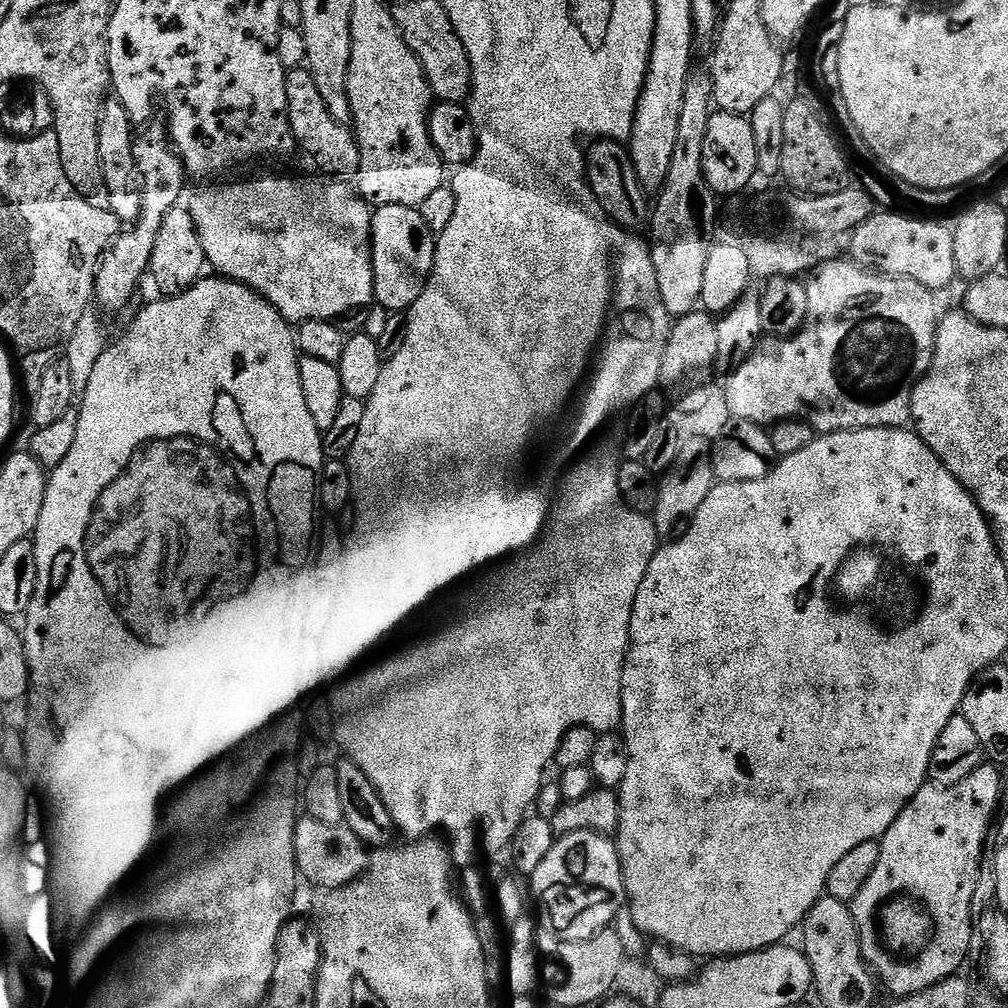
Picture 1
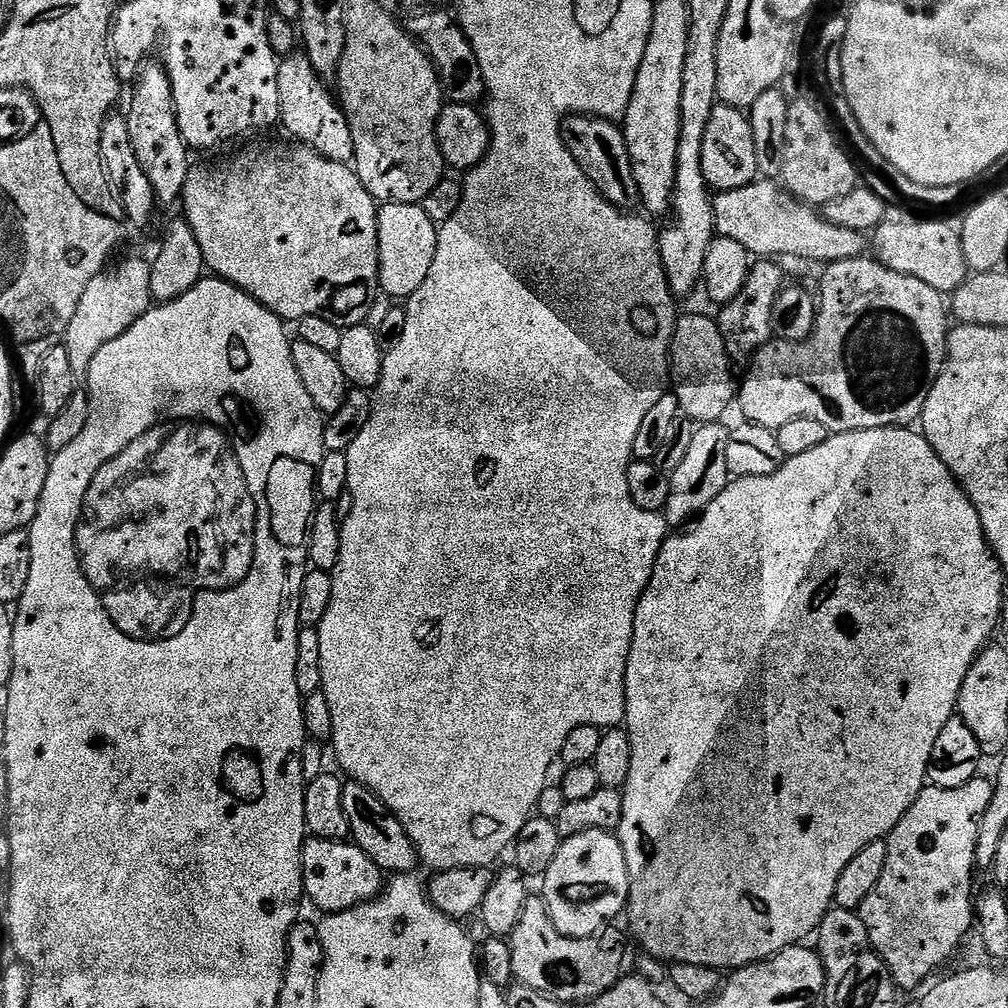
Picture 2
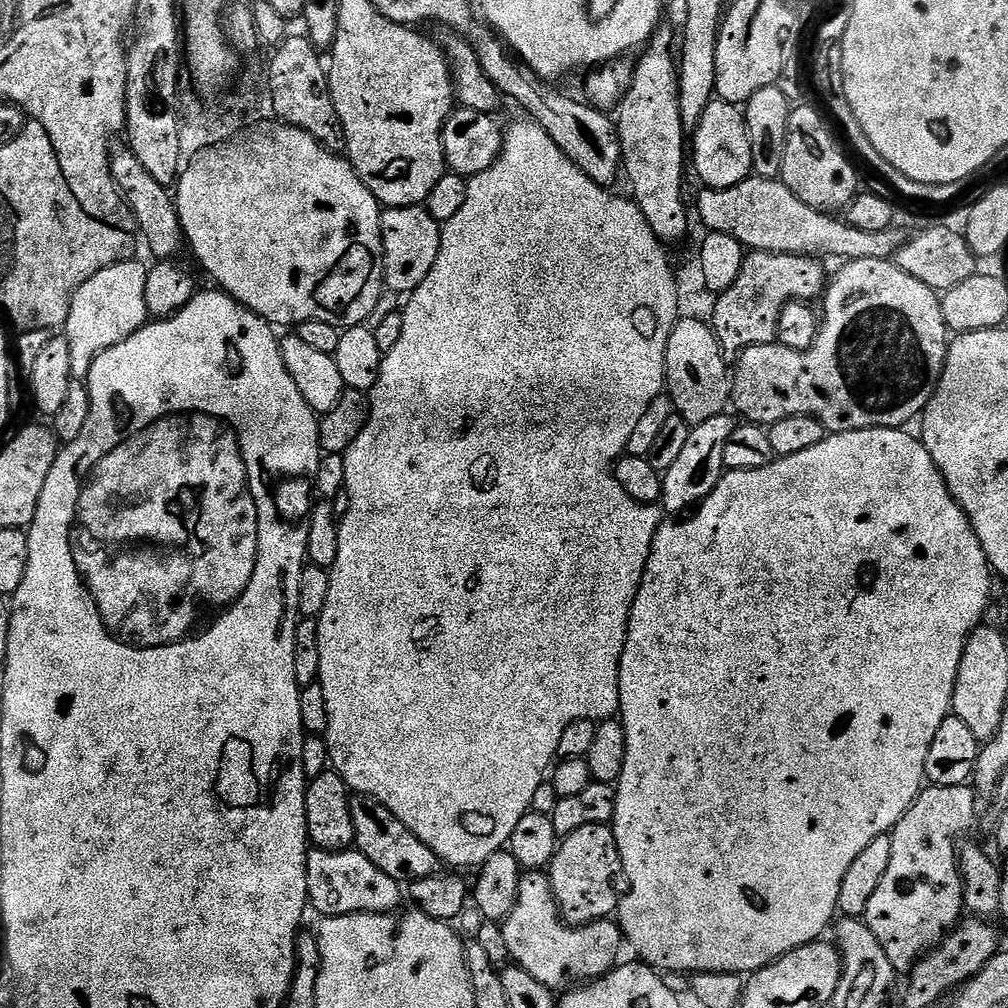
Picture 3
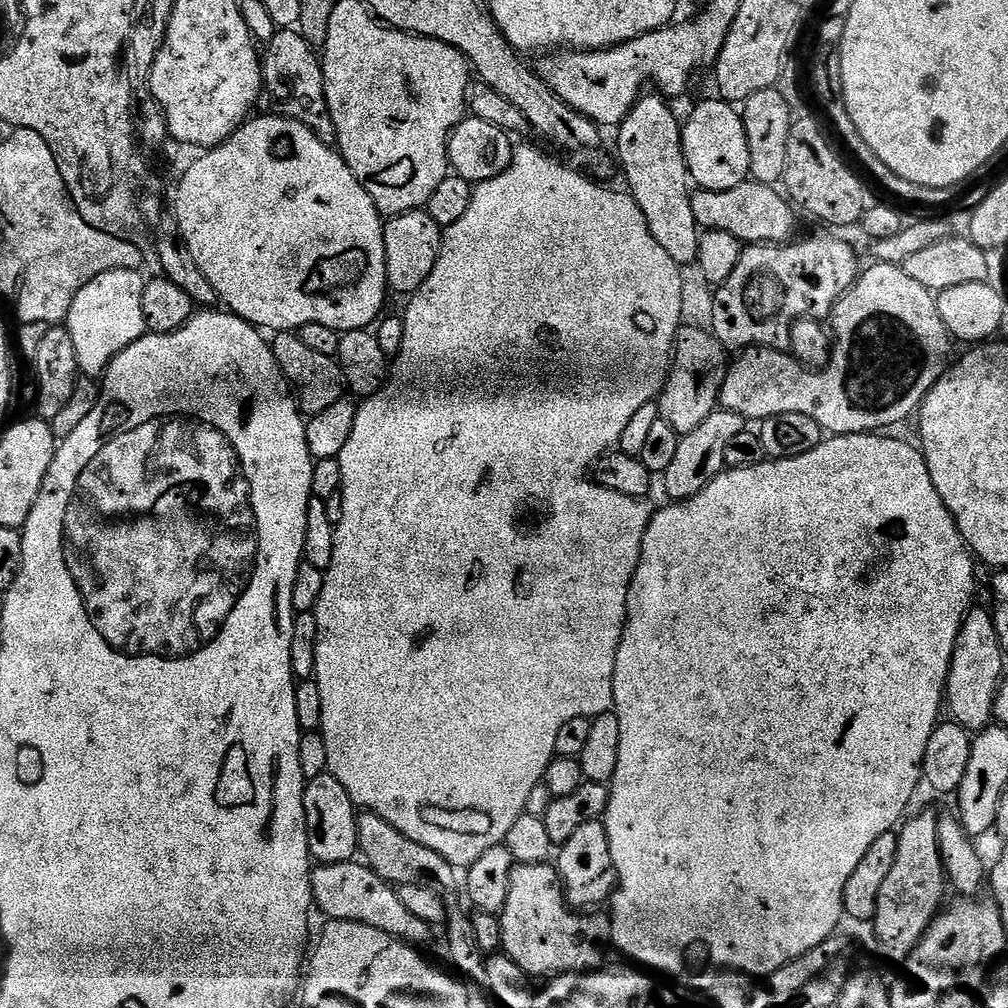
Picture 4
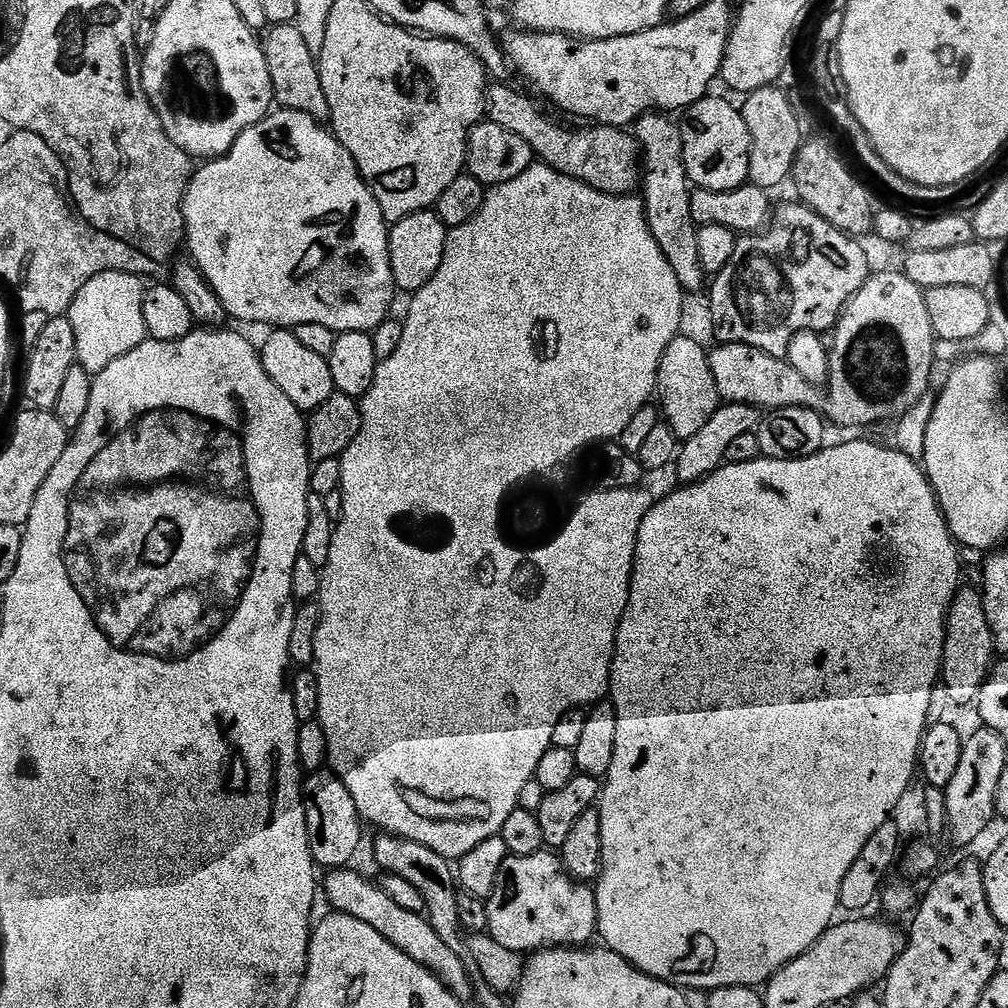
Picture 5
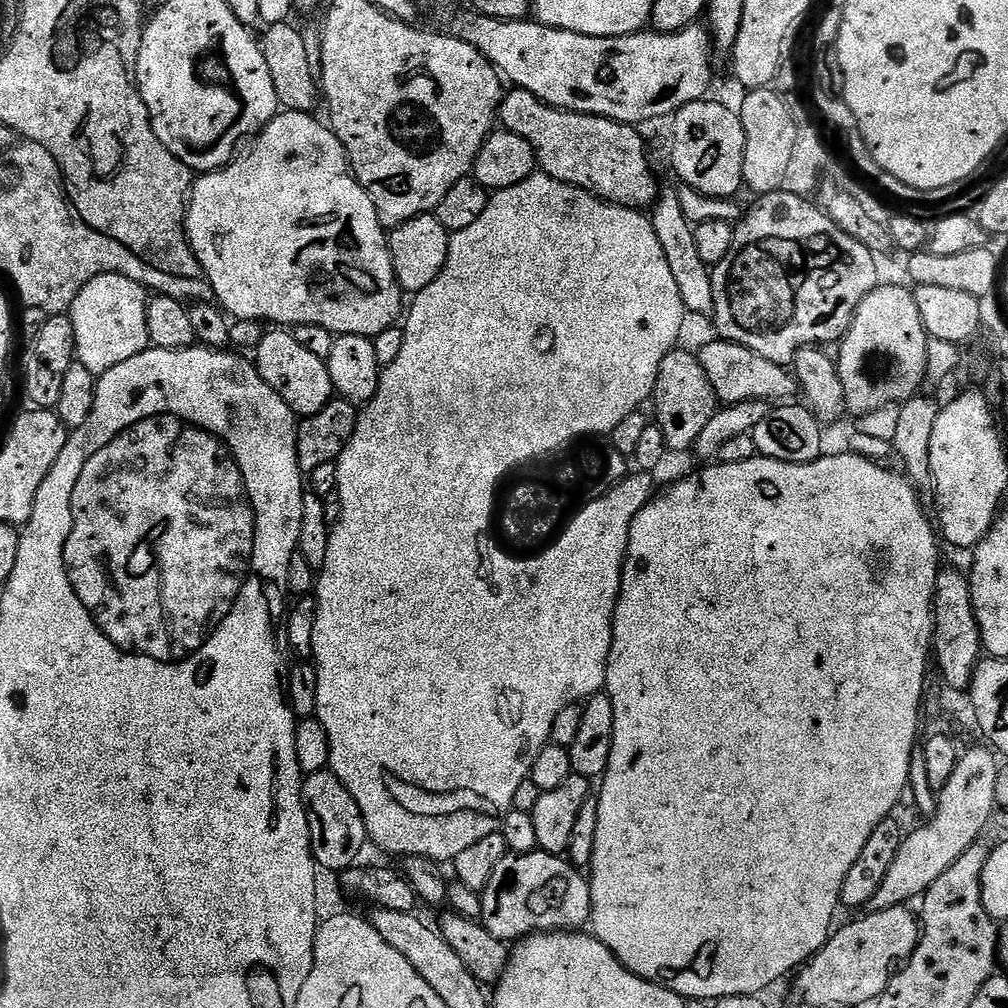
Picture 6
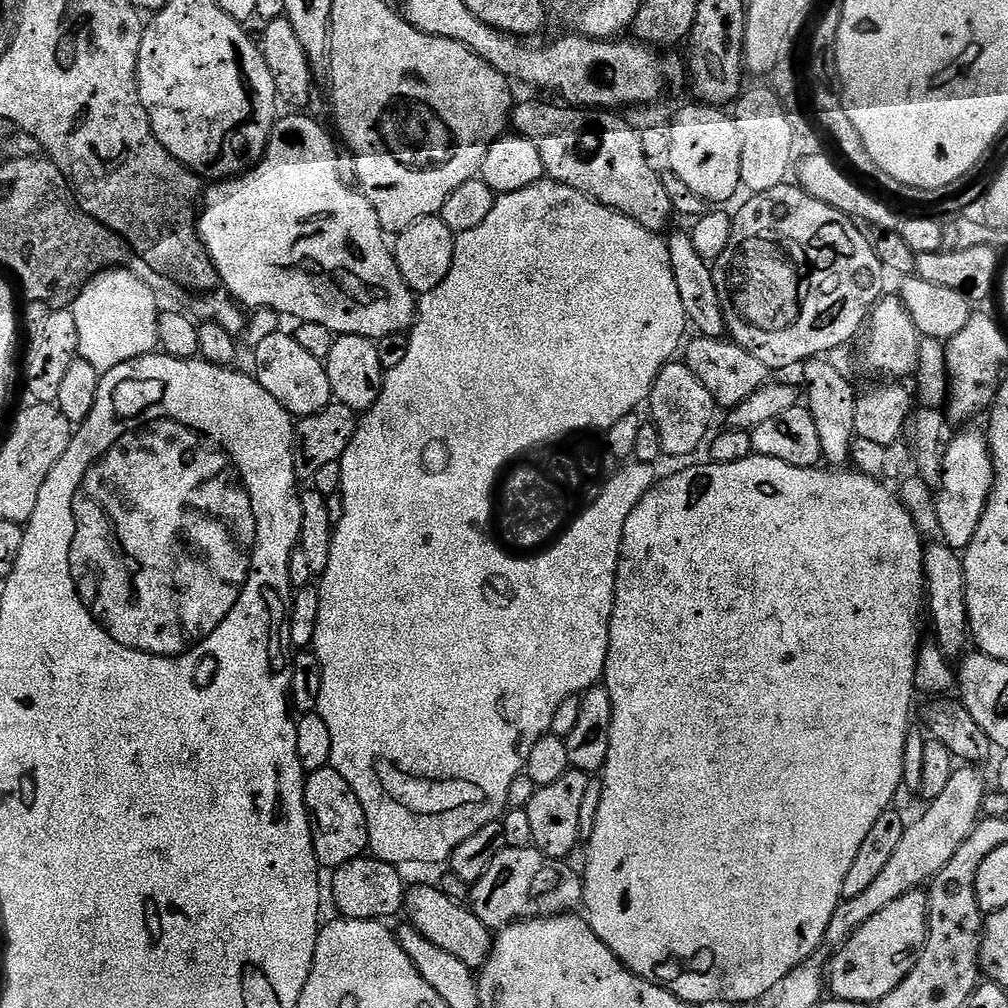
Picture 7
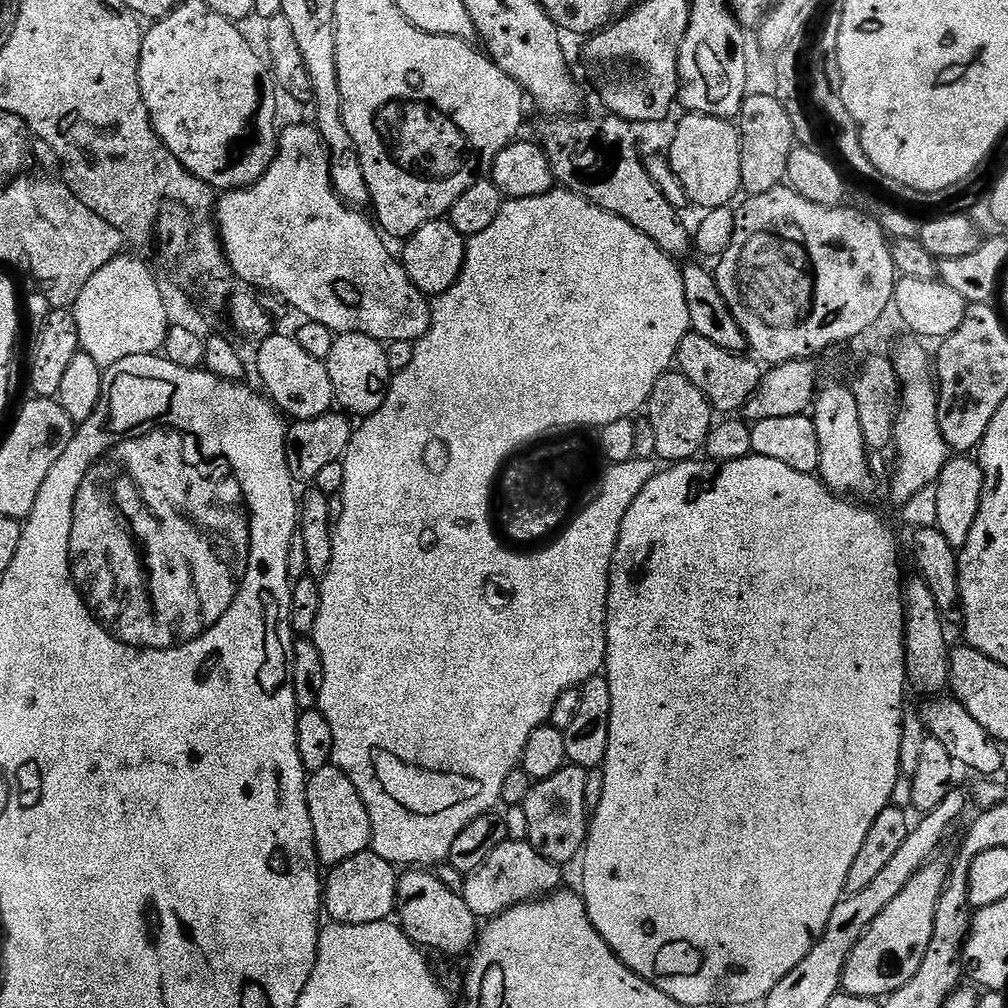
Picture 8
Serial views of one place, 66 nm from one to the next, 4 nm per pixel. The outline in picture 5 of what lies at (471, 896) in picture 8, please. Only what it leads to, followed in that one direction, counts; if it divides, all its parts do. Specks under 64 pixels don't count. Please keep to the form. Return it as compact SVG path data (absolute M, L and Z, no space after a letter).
M555 851L508 856L498 870L498 882L488 897L487 935L521 954L546 948L575 948L593 943L598 929L595 891L587 883L577 882L568 874L563 859Z

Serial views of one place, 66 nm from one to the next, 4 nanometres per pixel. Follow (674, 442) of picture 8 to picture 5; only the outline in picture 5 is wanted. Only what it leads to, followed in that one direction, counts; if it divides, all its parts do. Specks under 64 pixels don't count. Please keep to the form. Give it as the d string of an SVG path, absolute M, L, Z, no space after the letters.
M681 334L670 342L670 346L666 346L666 354L662 354L662 362L658 365L660 373L655 381L660 387L658 407L663 423L676 435L677 441L694 438L694 434L698 434L698 430L702 430L702 426L706 426L706 422L710 422L713 414L720 409L720 391L710 370L708 353L707 347L703 348L698 341Z

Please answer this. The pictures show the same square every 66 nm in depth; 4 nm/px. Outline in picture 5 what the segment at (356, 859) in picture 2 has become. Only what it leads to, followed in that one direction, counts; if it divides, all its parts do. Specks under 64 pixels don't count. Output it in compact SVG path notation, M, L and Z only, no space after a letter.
M345 866L327 873L328 876L322 880L322 896L328 899L329 909L346 914L350 918L358 918L358 922L366 922L373 930L378 930L386 942L398 946L406 958L414 958L426 970L433 972L461 1002L471 1001L474 996L474 978L468 974L465 957L454 954L442 938L438 938L434 926L421 913L405 910L398 906L390 894L380 887L375 879L367 880L356 872L351 872L351 867Z

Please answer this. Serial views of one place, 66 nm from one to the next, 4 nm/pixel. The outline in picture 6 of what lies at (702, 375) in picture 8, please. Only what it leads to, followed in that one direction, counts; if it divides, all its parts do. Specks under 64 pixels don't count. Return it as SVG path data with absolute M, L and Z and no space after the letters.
M712 338L709 344L698 348L698 355L702 370L706 370L706 378L710 378L710 386L714 386L714 394L721 405L737 404L747 400L784 402L795 397L792 395L797 395L795 375L785 365L770 362L762 358L762 354L754 354L754 350L746 346Z

